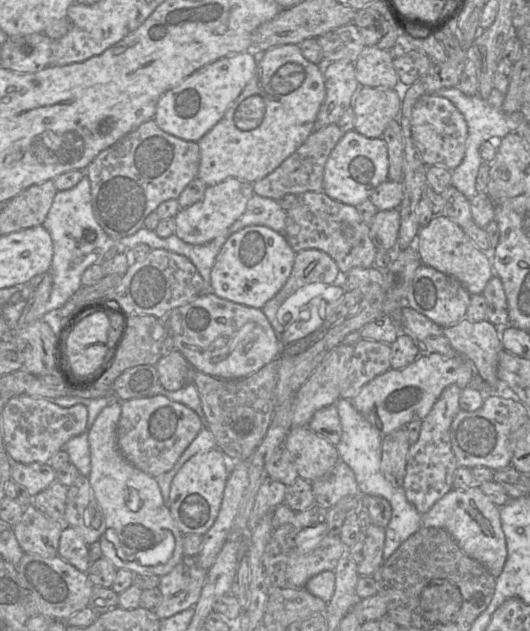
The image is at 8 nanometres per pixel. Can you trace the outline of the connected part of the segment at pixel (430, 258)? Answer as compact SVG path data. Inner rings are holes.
M439 216L420 228L414 242L422 264L459 280L472 294L481 294L494 275L490 258L467 236L463 228L446 216Z

